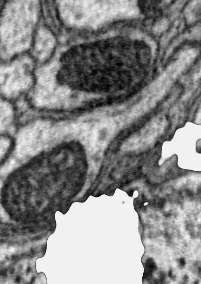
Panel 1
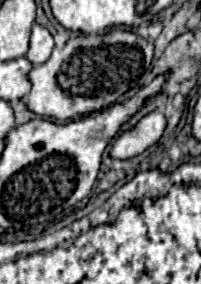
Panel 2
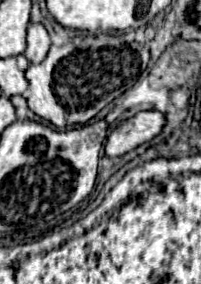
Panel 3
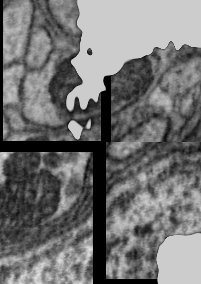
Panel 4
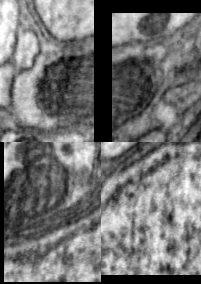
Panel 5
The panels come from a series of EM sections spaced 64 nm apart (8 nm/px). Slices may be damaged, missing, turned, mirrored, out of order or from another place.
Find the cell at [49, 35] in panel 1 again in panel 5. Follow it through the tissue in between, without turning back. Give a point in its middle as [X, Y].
[29, 46]

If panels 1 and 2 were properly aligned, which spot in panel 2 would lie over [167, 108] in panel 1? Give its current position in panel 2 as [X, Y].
[165, 104]

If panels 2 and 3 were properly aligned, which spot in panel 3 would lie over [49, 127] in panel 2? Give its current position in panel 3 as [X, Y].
[50, 127]

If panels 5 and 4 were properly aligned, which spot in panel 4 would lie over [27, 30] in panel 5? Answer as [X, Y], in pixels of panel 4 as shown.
[39, 32]

